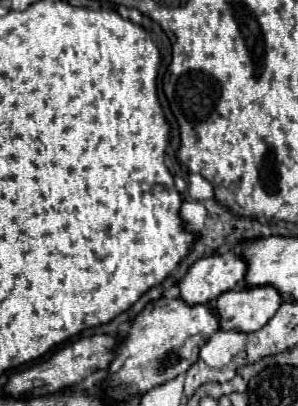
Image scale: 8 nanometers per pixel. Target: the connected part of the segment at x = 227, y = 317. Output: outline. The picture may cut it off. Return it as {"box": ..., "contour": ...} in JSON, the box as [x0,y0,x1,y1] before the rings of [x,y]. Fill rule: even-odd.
{"box":[215,286,281,332],"contour":[[[271,286],[261,288],[241,288],[237,292],[225,292],[215,300],[215,310],[219,318],[219,330],[235,332],[257,332],[281,306],[281,296]]]}

